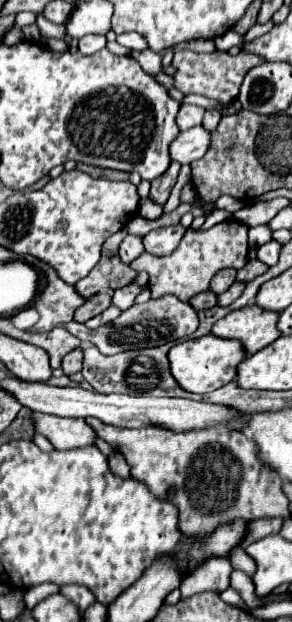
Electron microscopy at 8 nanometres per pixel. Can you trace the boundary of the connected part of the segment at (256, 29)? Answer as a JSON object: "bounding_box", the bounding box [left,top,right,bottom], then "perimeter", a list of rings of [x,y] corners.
{"bounding_box":[244,20,274,42],"perimeter":[[[269,20],[267,23],[259,24],[256,23],[247,33],[244,35],[246,42],[251,42],[253,39],[264,35],[272,29],[274,23],[272,20]]]}

